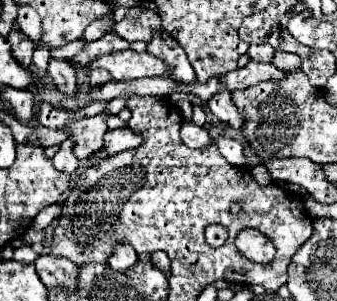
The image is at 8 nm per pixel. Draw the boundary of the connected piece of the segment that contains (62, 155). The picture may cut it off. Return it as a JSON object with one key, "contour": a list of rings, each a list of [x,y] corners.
{"contour":[[[67,139],[67,141],[61,143],[61,149],[53,157],[55,167],[69,173],[69,175],[73,175],[77,171],[77,167],[79,167],[79,159],[73,155],[73,147],[75,147],[75,143],[71,139]]]}

